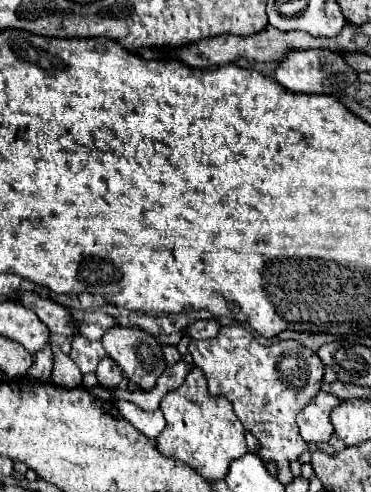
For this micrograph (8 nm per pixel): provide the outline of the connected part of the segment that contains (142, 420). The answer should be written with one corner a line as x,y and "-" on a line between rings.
116,398
114,404
130,424
134,424
138,430
142,430
142,434
146,434
150,439
156,439
166,425
161,410
146,412
146,410
138,408
136,404
122,400
122,398

